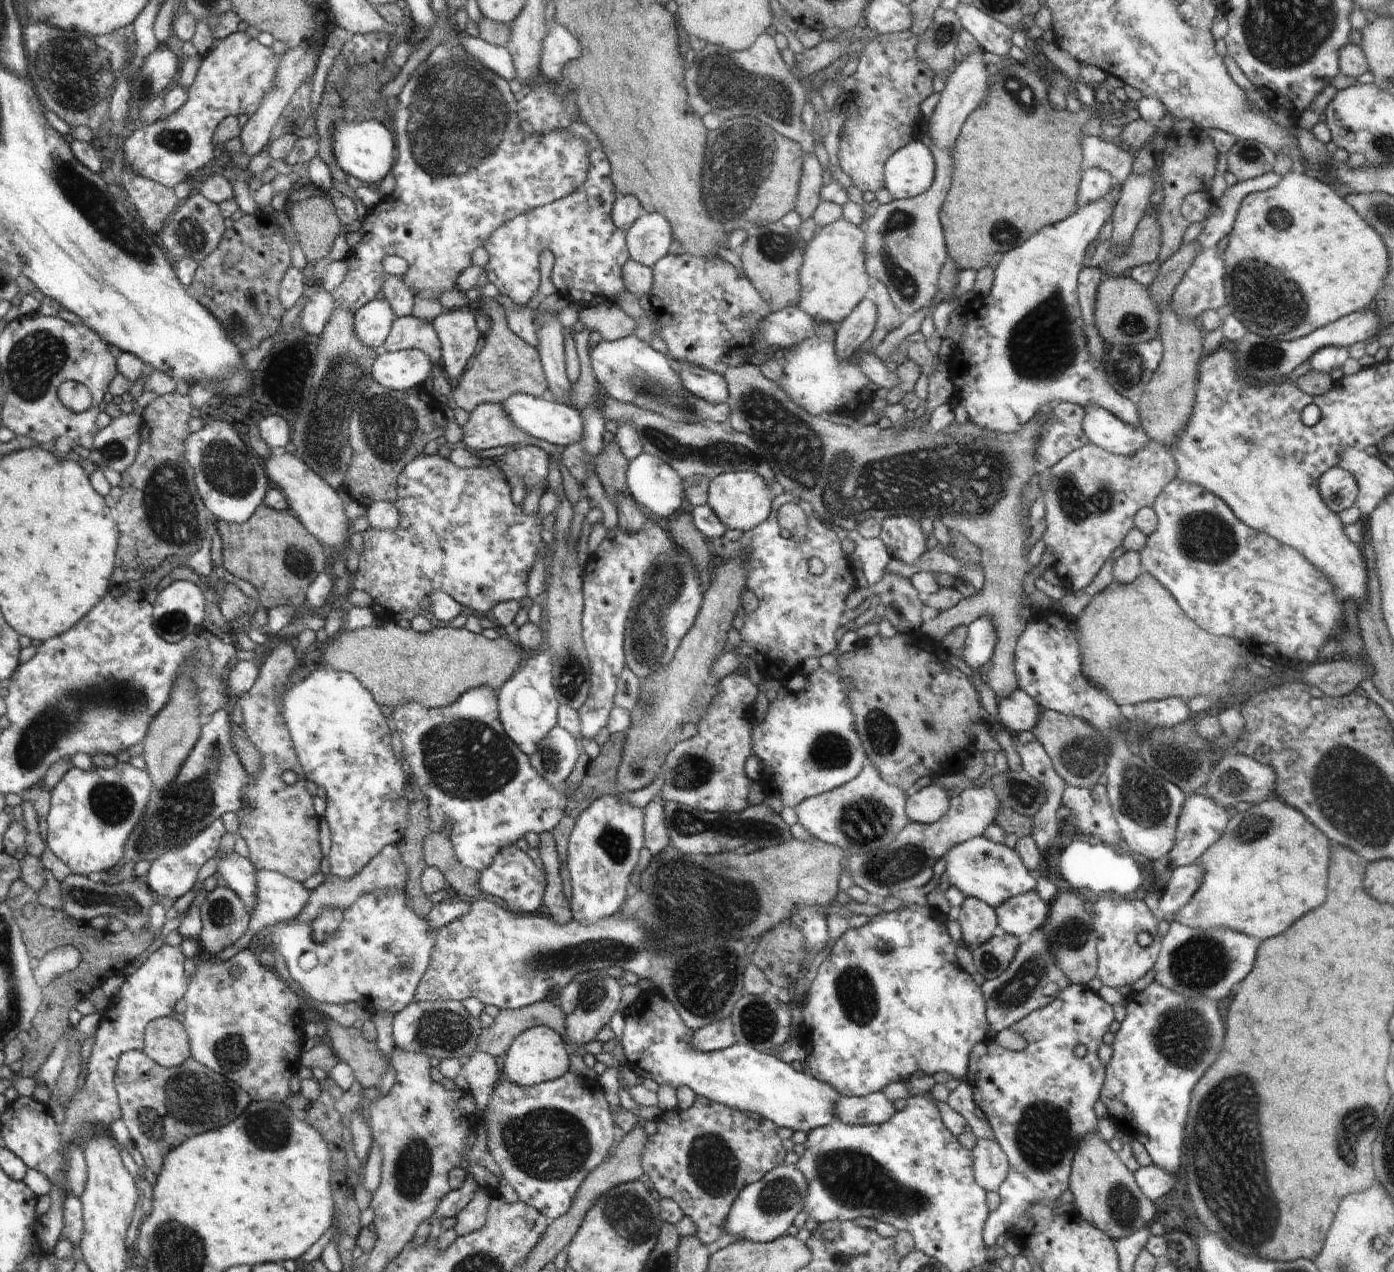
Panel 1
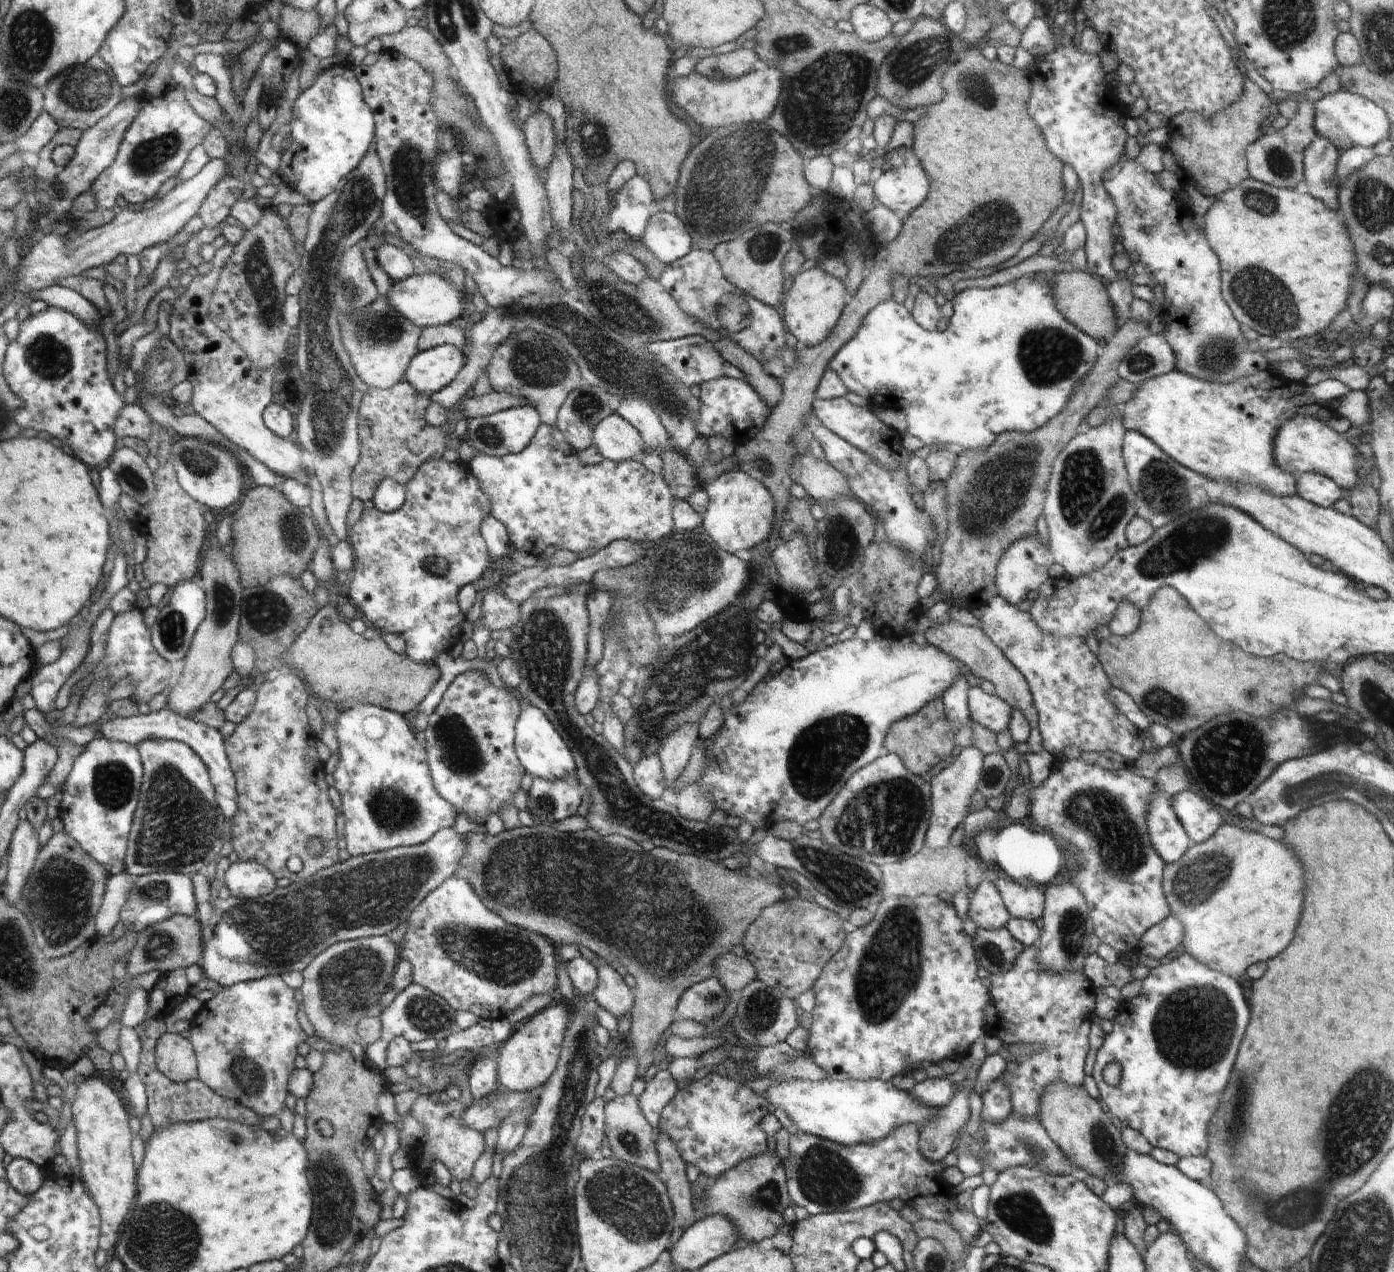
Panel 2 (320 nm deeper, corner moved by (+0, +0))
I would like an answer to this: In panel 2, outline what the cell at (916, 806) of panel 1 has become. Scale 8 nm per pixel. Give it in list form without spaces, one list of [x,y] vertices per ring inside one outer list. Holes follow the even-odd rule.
[[[973,736],[973,741],[972,744],[969,746],[965,746],[964,748],[960,749],[959,753],[956,755],[954,762],[950,763],[950,766],[947,766],[943,768],[939,772],[933,773],[933,779],[931,781],[931,787],[933,788],[933,804],[932,804],[932,820],[929,822],[929,834],[928,836],[925,837],[925,843],[927,844],[928,847],[930,848],[944,848],[949,845],[950,842],[950,837],[953,835],[953,832],[956,830],[956,828],[960,825],[962,822],[963,818],[965,818],[968,814],[968,806],[970,804],[970,798],[972,798],[972,794],[977,790],[977,784],[979,781],[979,776],[983,767],[983,752],[977,747],[977,742],[974,741],[974,736]]]

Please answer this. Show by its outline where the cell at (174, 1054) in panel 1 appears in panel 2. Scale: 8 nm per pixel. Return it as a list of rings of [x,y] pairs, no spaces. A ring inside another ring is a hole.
[[[164,1033],[156,1046],[157,1066],[162,1074],[183,1083],[199,1078],[197,1055],[193,1043],[180,1033]]]

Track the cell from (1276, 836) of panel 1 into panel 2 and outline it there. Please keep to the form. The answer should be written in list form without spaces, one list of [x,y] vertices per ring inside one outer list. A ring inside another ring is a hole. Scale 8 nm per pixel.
[[[1227,824],[1220,825],[1220,828],[1208,840],[1201,843],[1192,844],[1184,854],[1173,863],[1165,863],[1162,879],[1163,893],[1165,894],[1171,914],[1183,924],[1184,936],[1181,944],[1184,951],[1192,958],[1199,960],[1202,964],[1210,967],[1212,970],[1224,973],[1225,975],[1239,978],[1244,976],[1244,972],[1248,970],[1248,966],[1262,962],[1262,960],[1270,960],[1276,954],[1280,954],[1294,938],[1300,914],[1302,914],[1302,896],[1304,896],[1304,874],[1300,868],[1300,862],[1294,858],[1294,854],[1290,852],[1290,848],[1286,848],[1284,844],[1280,844],[1277,840],[1269,838],[1263,834],[1255,832],[1245,832],[1236,826]]]

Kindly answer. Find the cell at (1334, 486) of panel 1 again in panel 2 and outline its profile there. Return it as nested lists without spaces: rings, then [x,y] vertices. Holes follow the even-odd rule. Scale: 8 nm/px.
[[[1316,472],[1295,475],[1296,495],[1321,507],[1332,507],[1334,502],[1346,496],[1331,478]]]

